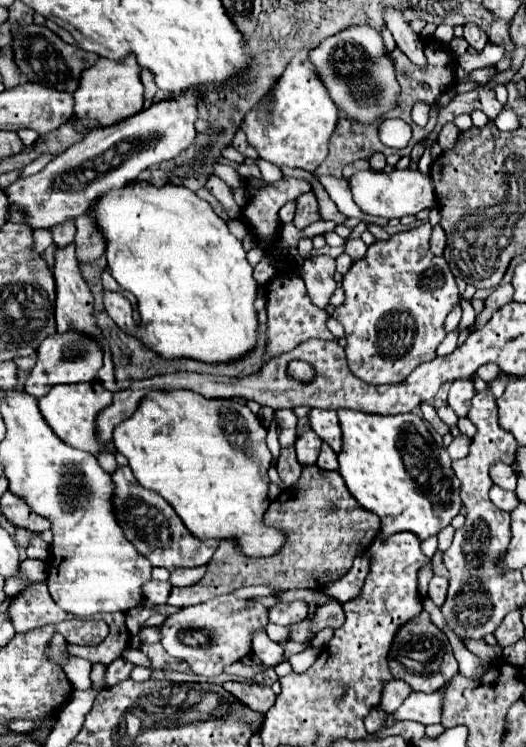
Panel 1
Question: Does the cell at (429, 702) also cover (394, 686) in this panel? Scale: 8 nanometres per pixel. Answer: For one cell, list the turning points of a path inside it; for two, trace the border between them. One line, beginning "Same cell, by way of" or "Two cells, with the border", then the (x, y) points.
Two cells, with the border (393, 714), (412, 691)

